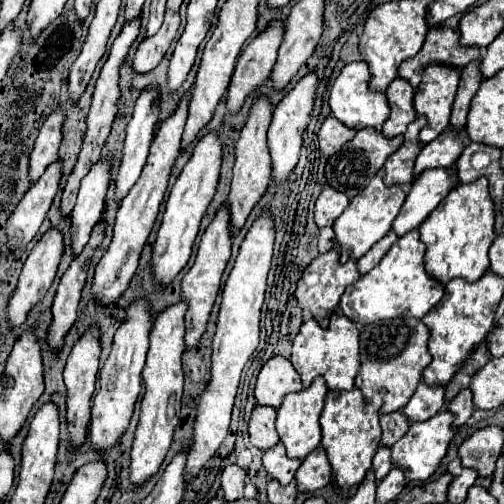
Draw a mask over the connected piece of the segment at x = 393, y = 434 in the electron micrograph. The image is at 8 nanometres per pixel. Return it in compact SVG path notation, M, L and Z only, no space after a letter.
M394 411L390 415L382 415L380 417L380 425L382 425L382 445L392 447L396 441L400 441L408 429L412 427L412 421L402 413L402 411Z

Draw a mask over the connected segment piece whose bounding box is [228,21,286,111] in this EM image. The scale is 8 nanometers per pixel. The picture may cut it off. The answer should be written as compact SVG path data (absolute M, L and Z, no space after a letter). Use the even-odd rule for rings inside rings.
M272 21L258 37L244 49L236 63L228 87L228 109L238 111L250 91L254 91L272 71L278 59L278 47L284 39L284 21Z

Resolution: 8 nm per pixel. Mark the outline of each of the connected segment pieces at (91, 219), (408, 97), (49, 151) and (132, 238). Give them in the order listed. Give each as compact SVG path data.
M102 157L90 173L82 179L78 201L72 209L72 251L80 255L90 239L92 227L100 221L104 211L104 199L110 187L112 157Z
M396 77L394 83L386 89L386 97L390 103L390 117L382 125L382 135L384 137L394 137L406 131L408 123L416 119L416 109L414 109L414 89L406 79Z
M58 107L52 115L48 115L44 125L40 127L40 135L38 135L34 149L32 149L32 155L30 155L30 179L32 179L32 183L38 181L40 175L44 173L44 169L58 159L64 121L66 121L66 115Z
M190 87L190 91L180 99L176 111L166 121L160 123L140 179L128 191L128 195L120 201L120 209L118 209L116 223L114 223L114 237L112 237L112 243L110 243L106 255L96 265L94 287L92 287L96 299L100 299L106 305L114 303L124 293L124 289L128 287L128 283L130 283L130 279L132 279L132 275L138 267L142 247L146 245L148 235L150 235L150 231L156 223L160 203L164 201L164 195L166 195L166 189L168 189L168 179L170 179L172 167L174 167L174 163L180 155L180 141L182 141L184 125L186 125L186 119L188 119L188 105L190 105L190 99L192 99L192 91L194 91L194 87Z

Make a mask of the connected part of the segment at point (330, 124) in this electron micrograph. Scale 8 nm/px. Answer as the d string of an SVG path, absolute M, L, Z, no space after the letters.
M326 117L326 121L322 123L320 131L318 131L318 147L322 151L322 155L330 157L336 151L340 151L340 147L350 141L356 135L356 131L348 125L344 125L342 121L338 121L336 117Z

